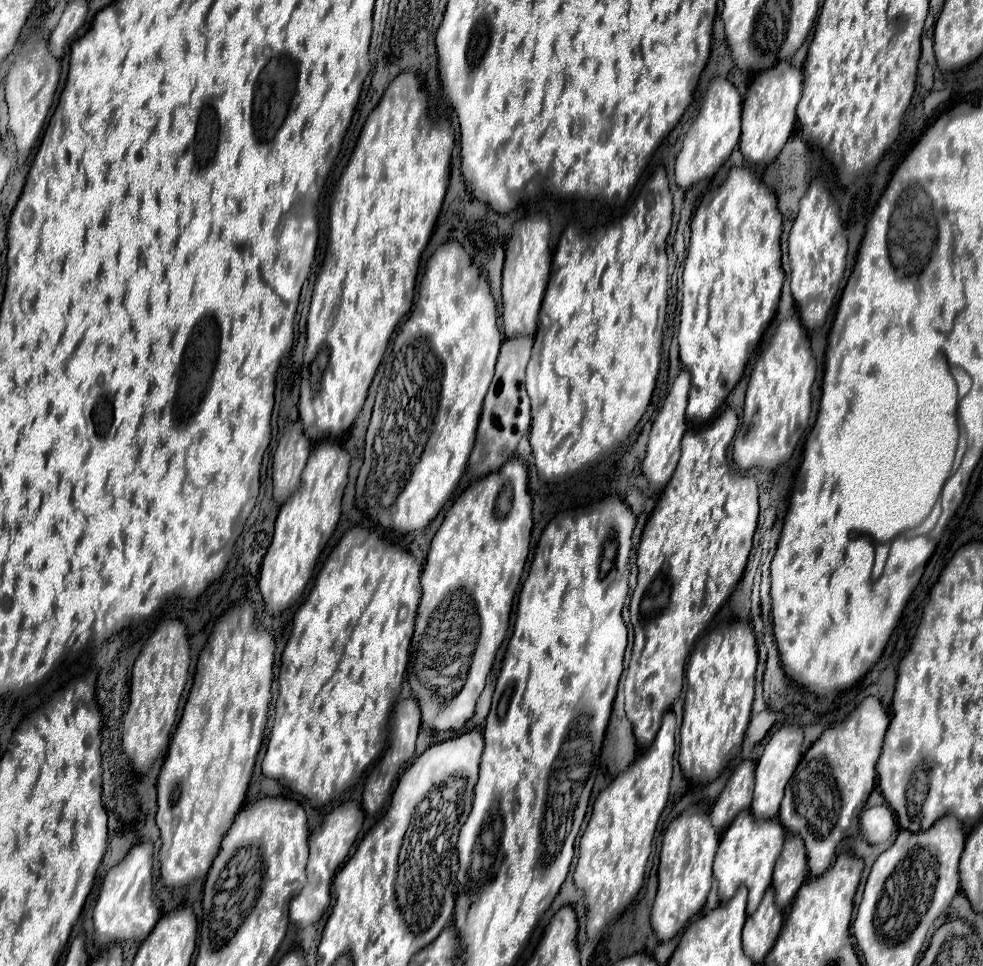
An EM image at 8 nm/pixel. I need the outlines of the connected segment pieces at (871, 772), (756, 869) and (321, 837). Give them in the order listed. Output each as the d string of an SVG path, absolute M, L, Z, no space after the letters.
M875 696L865 698L845 720L829 726L803 754L781 802L779 820L787 832L799 834L807 848L809 870L821 876L835 858L837 844L859 832L859 814L875 784L875 762L881 754L889 714Z
M745 810L741 812L723 832L719 850L713 864L713 878L719 884L719 898L721 902L731 900L735 890L743 884L749 888L749 914L753 914L765 894L765 890L771 884L771 874L775 860L781 852L785 838L785 828L779 824L779 820L755 820L755 816Z
M349 800L349 802L343 802L337 808L333 808L325 816L323 824L311 832L311 836L309 836L309 860L307 860L307 884L289 904L289 920L293 924L297 924L299 928L305 928L305 926L317 922L321 918L321 914L327 910L329 900L331 900L333 876L335 876L337 868L345 862L345 858L347 858L347 854L349 854L349 850L357 838L357 832L361 830L361 824L363 824L363 810L357 802Z

